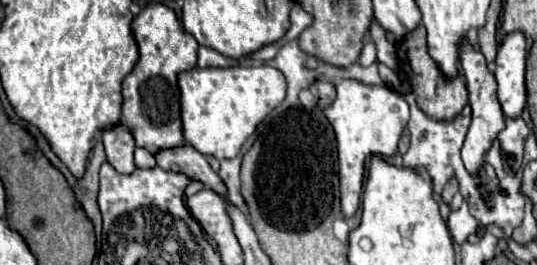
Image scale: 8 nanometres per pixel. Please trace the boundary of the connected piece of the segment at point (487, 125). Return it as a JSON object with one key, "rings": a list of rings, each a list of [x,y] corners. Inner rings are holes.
{"rings":[[[467,38],[461,40],[461,54],[459,54],[459,64],[463,70],[463,76],[467,80],[467,90],[469,90],[469,104],[473,110],[473,118],[471,118],[471,126],[465,138],[465,144],[461,148],[461,156],[465,162],[465,168],[469,172],[475,172],[483,166],[483,154],[489,150],[491,142],[497,138],[497,134],[505,128],[505,116],[501,114],[501,104],[497,102],[497,82],[493,78],[493,74],[487,68],[485,56],[481,54],[481,50],[475,48],[475,44]]]}

